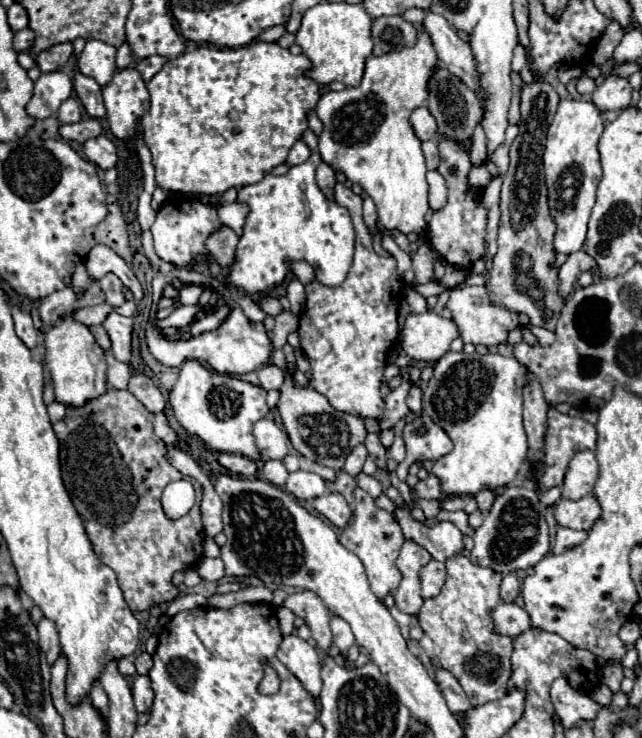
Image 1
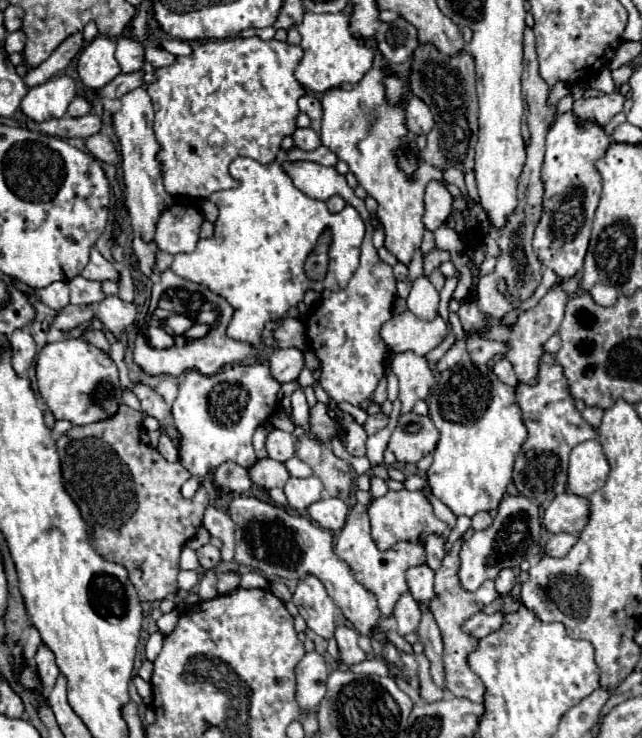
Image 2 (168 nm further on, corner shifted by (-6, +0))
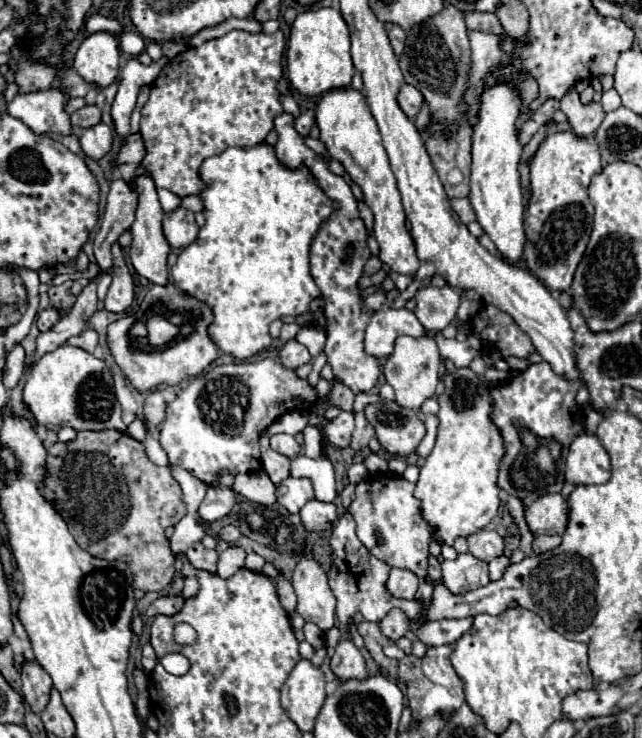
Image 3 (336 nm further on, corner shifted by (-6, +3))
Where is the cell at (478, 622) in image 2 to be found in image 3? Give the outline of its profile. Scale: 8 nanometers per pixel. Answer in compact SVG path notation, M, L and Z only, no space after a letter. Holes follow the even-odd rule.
M470 618L436 620L436 622L424 622L418 630L414 630L414 636L424 646L432 648L432 646L442 646L442 644L454 644L468 628L470 628Z

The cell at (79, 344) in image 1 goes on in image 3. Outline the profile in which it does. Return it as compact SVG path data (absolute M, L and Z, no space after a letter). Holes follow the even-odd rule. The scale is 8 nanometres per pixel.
M60 346L50 354L44 354L28 372L28 380L24 386L24 394L22 394L24 404L28 406L28 410L32 412L34 420L38 424L44 424L48 430L58 432L62 426L70 426L76 432L84 432L84 430L120 430L126 432L126 424L122 424L122 410L120 404L114 396L114 382L112 382L112 374L110 368L106 366L104 360L94 358L92 354L88 354L82 348L76 346Z

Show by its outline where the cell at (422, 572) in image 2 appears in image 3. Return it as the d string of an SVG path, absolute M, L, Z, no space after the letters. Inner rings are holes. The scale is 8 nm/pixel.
M390 570L390 578L386 582L386 590L394 596L394 598L414 598L418 588L418 578L414 578L414 574L410 574L408 570Z

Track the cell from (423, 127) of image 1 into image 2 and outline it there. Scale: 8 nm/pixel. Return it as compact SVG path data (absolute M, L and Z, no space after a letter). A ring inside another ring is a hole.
M412 97L406 103L406 127L414 135L428 135L434 129L434 117L428 105L418 97Z

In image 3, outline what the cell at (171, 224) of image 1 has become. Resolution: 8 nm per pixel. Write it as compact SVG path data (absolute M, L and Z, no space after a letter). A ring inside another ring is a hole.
M178 206L174 212L164 214L164 236L170 248L184 248L198 236L198 226L194 222L194 212Z

